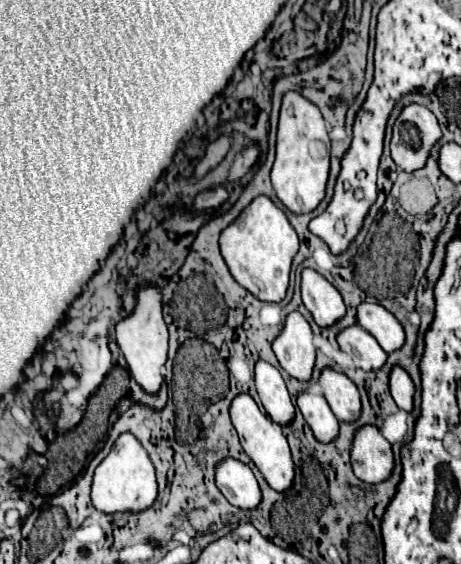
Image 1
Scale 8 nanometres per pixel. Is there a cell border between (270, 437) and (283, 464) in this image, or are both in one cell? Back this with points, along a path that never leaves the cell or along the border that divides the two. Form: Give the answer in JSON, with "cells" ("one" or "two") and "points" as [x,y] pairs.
{"cells":"one","points":[[272,452]]}

